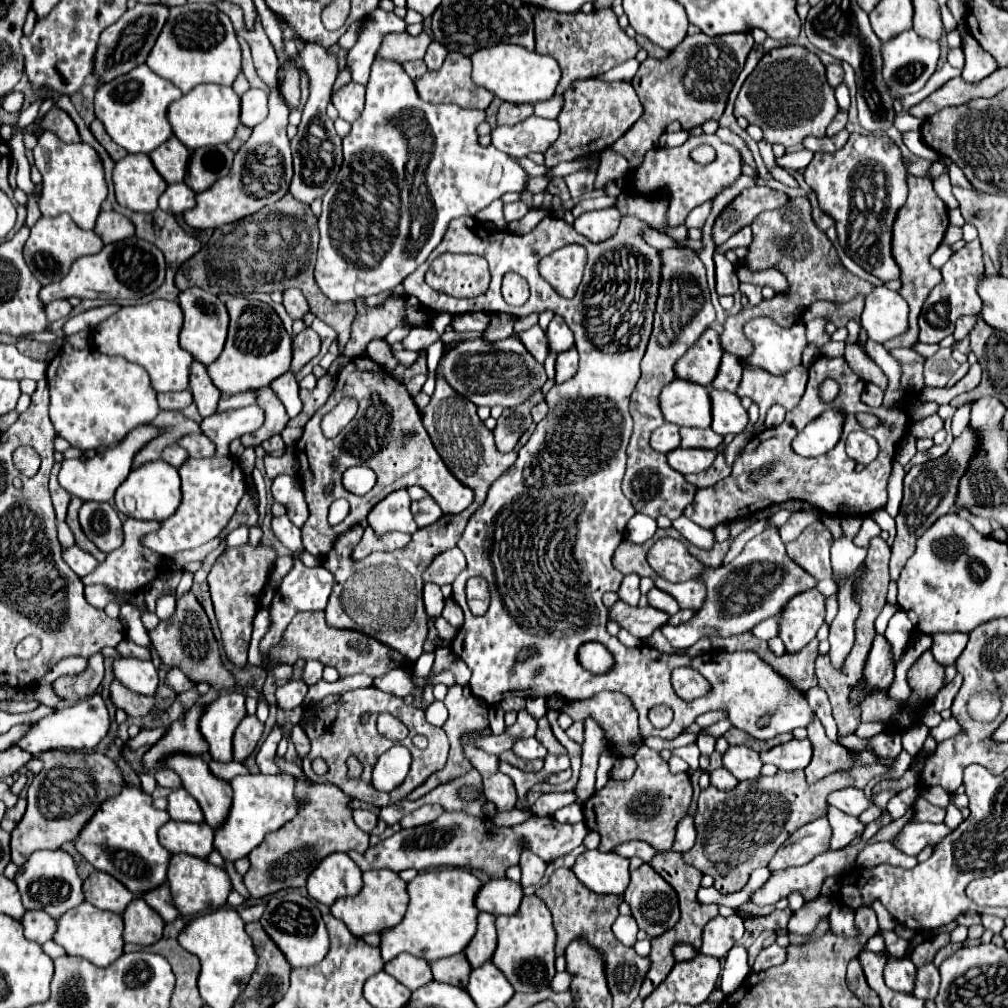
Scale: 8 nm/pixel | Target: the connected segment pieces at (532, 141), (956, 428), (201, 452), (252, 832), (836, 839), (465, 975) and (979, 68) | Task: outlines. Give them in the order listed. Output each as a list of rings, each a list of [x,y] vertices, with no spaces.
[[[531,115],[529,119],[517,123],[515,127],[497,127],[491,133],[491,143],[511,155],[513,159],[525,157],[529,153],[545,153],[551,143],[559,137],[557,121],[549,121],[537,115]]]
[[[965,403],[961,405],[957,411],[955,411],[955,417],[953,417],[953,425],[951,425],[951,433],[955,437],[959,437],[963,433],[963,429],[969,425],[969,411],[971,411],[971,405],[973,403]]]
[[[197,433],[187,435],[187,437],[179,439],[179,445],[183,449],[187,449],[187,453],[191,457],[209,457],[209,455],[215,455],[215,447],[213,447],[211,439],[205,437],[205,435],[197,435]]]
[[[259,773],[255,777],[235,777],[231,781],[233,787],[233,805],[229,811],[229,819],[221,829],[215,831],[215,849],[227,861],[235,861],[245,857],[255,849],[263,837],[271,831],[281,829],[297,811],[301,809],[301,801],[295,795],[295,779],[287,773],[265,775]]]
[[[829,807],[827,809],[827,819],[829,819],[831,829],[833,829],[831,849],[847,847],[853,839],[861,837],[861,833],[865,831],[865,823],[861,823],[859,817],[847,815],[847,813],[839,811],[837,807]]]
[[[457,953],[457,955],[431,963],[431,971],[433,971],[435,981],[449,983],[455,987],[465,987],[469,983],[469,975],[471,975],[473,967],[465,959],[465,953]]]
[[[961,23],[959,27],[961,39],[963,39],[963,51],[965,51],[965,67],[963,67],[963,79],[967,83],[977,83],[985,77],[989,77],[995,69],[997,63],[995,59],[983,51],[983,47],[977,43],[977,39],[973,39],[973,35],[969,35],[965,23]]]

